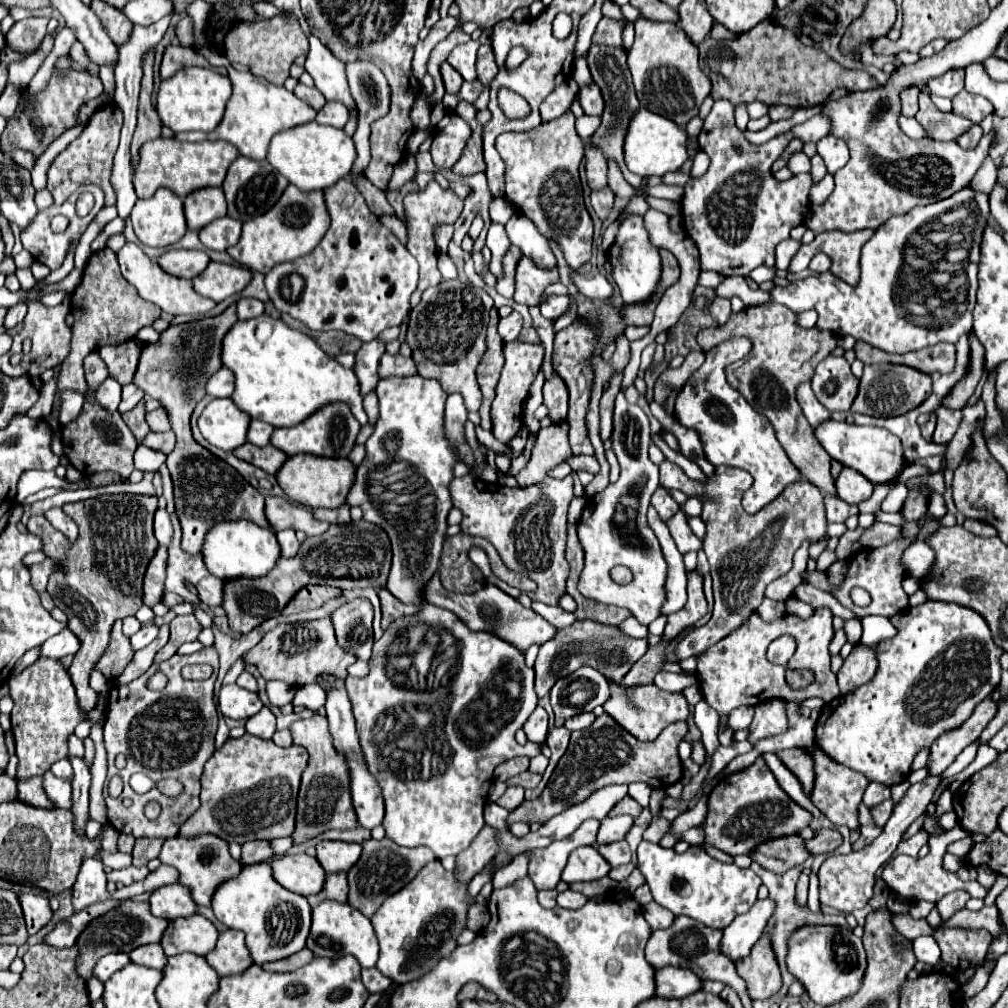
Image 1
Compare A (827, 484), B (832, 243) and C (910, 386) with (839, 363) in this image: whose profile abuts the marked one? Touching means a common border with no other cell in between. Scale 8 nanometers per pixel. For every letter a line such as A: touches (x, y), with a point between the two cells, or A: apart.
A: touches (816, 365)
B: apart
C: touches (856, 396)

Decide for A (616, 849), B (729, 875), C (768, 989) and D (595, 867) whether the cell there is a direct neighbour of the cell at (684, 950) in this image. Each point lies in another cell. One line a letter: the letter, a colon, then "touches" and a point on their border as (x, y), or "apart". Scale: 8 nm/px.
A: apart
B: touches (699, 922)
C: touches (742, 980)
D: apart

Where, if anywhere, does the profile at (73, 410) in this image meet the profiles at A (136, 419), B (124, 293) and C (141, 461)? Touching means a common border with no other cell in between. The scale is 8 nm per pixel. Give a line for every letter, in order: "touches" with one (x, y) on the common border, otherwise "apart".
A: apart
B: touches (61, 399)
C: apart

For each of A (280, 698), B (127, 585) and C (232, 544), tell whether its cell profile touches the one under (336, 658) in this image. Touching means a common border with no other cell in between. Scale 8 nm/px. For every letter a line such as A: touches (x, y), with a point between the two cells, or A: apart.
A: touches (283, 682)
B: apart
C: apart

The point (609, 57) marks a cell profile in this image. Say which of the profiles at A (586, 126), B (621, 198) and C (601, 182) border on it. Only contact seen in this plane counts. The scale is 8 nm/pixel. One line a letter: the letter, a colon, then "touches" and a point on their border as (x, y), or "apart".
A: touches (596, 129)
B: touches (622, 173)
C: touches (599, 149)

